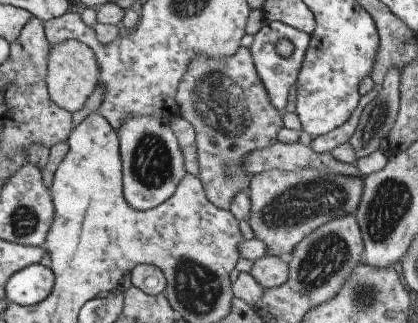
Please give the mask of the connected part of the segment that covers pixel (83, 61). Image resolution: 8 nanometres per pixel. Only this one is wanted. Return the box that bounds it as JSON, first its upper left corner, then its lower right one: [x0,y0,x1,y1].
[45,40,98,114]

